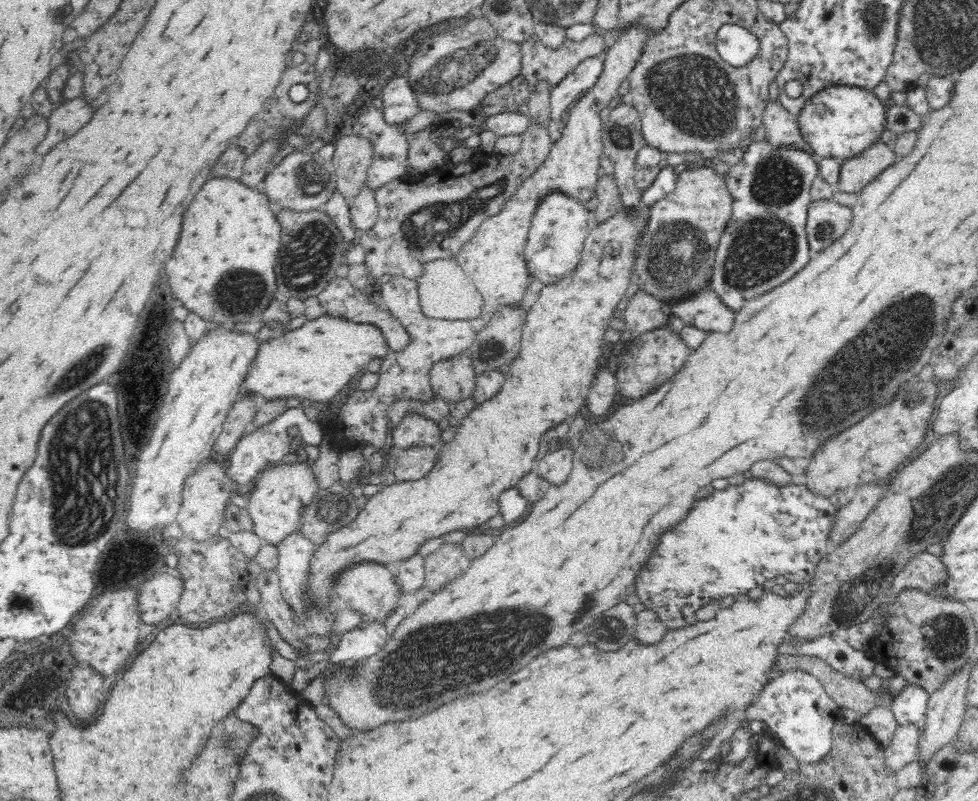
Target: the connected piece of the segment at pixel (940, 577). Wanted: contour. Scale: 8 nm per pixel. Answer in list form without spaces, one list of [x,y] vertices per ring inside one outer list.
[[[922,552],[910,564],[904,566],[904,570],[896,575],[892,581],[892,595],[889,602],[894,603],[896,596],[902,589],[917,588],[923,591],[933,591],[946,582],[948,571],[941,558]]]

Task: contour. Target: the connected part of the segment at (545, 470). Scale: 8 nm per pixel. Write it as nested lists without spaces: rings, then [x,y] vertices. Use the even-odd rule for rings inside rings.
[[[568,443],[568,446],[559,449],[558,452],[548,452],[535,464],[534,470],[550,482],[550,485],[564,484],[572,470],[574,452]]]

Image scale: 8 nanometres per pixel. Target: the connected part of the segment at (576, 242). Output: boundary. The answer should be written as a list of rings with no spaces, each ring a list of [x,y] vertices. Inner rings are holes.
[[[550,192],[544,196],[530,220],[530,232],[524,257],[528,273],[542,280],[544,286],[560,283],[562,276],[568,277],[580,264],[584,242],[589,231],[597,226],[595,211],[561,192]]]

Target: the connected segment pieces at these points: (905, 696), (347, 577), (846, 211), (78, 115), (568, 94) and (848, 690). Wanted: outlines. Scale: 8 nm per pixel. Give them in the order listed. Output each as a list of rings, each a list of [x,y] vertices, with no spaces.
[[[909,684],[891,703],[891,711],[898,724],[920,726],[925,718],[929,693],[918,685]]]
[[[362,562],[340,572],[334,580],[334,592],[343,599],[350,609],[361,613],[365,621],[386,622],[390,612],[396,610],[400,600],[400,585],[391,567],[374,562]]]
[[[832,199],[813,200],[808,205],[805,226],[812,253],[820,252],[838,240],[849,229],[852,214],[850,207]]]
[[[74,98],[66,100],[59,108],[51,112],[52,116],[48,118],[50,130],[46,140],[36,148],[38,154],[48,154],[58,142],[66,140],[72,136],[76,130],[80,130],[94,114],[94,108],[86,102],[86,98]]]
[[[592,56],[582,60],[571,74],[568,74],[551,93],[550,116],[551,119],[560,119],[572,104],[591,90],[603,72],[603,59],[601,56]]]
[[[792,656],[790,664],[819,678],[826,692],[843,711],[850,711],[861,717],[877,707],[877,693],[866,687],[862,681],[835,671],[826,660],[817,656]]]

